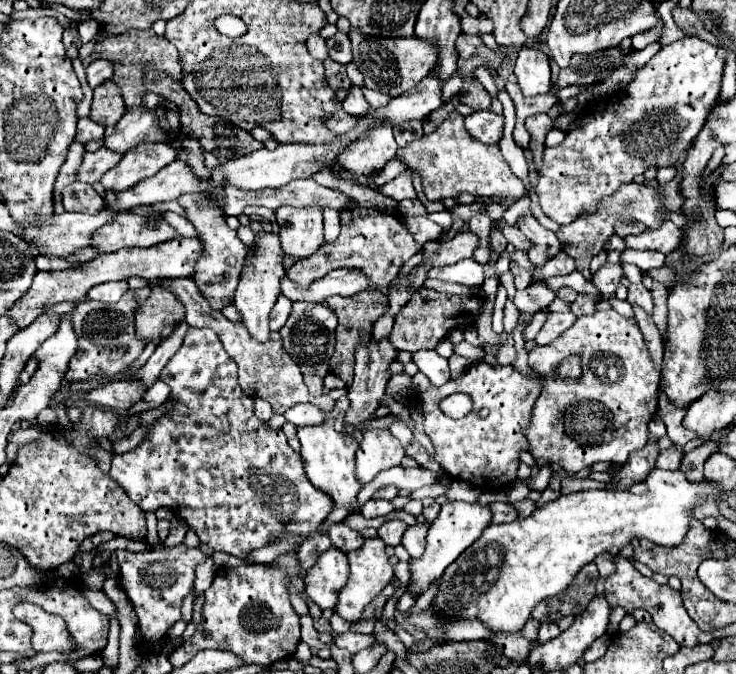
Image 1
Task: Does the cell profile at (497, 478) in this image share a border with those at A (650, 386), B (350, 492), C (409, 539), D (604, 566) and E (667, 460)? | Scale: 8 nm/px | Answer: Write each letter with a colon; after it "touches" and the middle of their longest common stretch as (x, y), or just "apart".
A: touches (532, 411)
B: apart
C: apart
D: apart
E: apart

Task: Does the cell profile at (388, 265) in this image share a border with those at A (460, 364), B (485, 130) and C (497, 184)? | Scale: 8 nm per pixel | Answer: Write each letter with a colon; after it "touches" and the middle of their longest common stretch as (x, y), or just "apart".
A: apart
B: apart
C: apart

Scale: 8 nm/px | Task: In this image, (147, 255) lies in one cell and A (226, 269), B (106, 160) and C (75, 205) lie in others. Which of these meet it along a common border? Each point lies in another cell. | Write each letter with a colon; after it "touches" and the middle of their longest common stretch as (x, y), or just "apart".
A: touches (200, 257)
B: apart
C: apart

